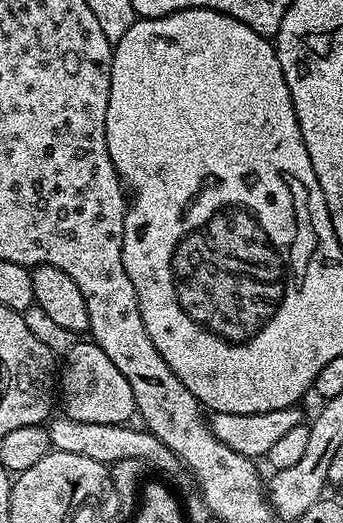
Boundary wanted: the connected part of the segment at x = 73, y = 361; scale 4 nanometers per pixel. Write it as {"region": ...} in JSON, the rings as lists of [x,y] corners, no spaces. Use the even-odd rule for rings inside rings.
{"region":[[[92,340],[75,341],[64,354],[58,374],[58,402],[62,404],[63,415],[92,424],[125,425],[137,413],[130,382],[119,373],[106,352]]]}

